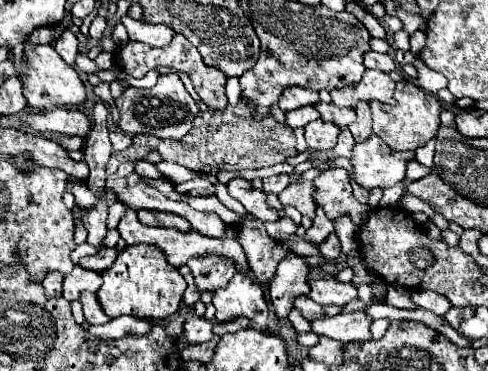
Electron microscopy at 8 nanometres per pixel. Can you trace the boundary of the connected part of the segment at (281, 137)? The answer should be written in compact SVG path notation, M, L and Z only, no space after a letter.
M240 99L234 107L226 107L224 111L204 111L198 113L192 121L190 133L186 133L180 141L174 139L158 139L152 135L136 135L134 143L126 151L113 152L106 167L107 175L115 173L121 163L134 163L146 159L150 151L158 151L164 161L174 161L188 169L200 169L210 175L218 175L218 171L240 171L240 169L262 169L276 163L284 163L286 157L296 155L296 141L290 127L280 125L274 117L268 121L252 121L254 111L252 103Z

